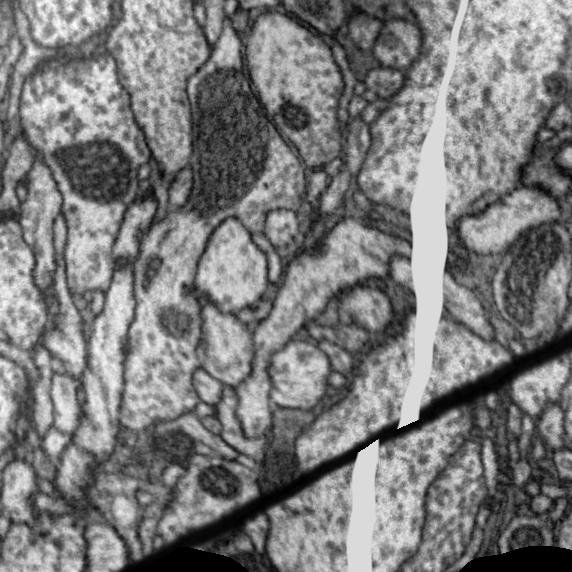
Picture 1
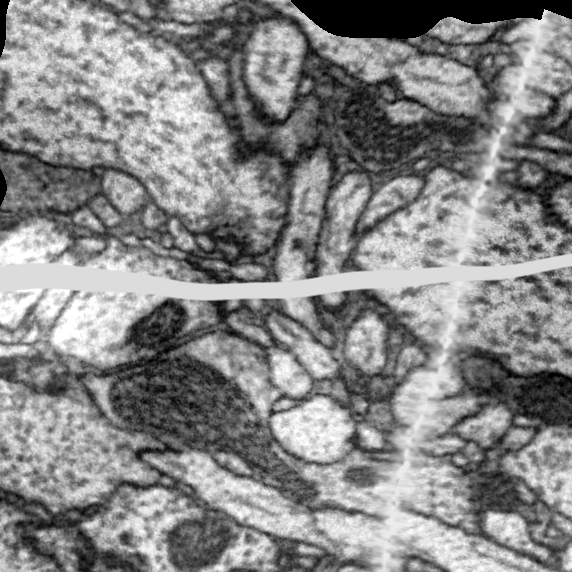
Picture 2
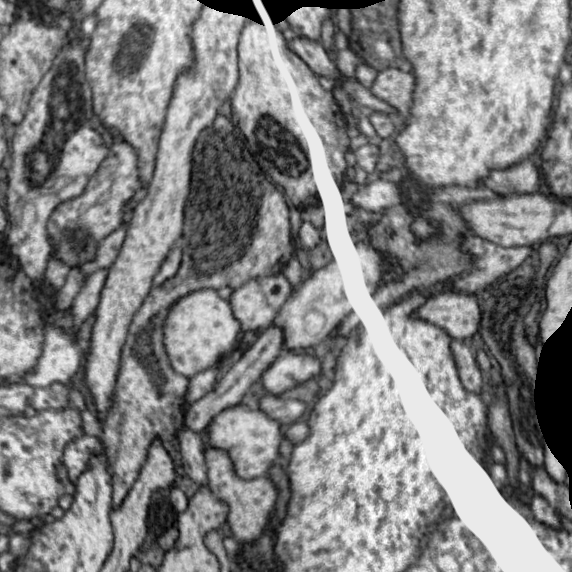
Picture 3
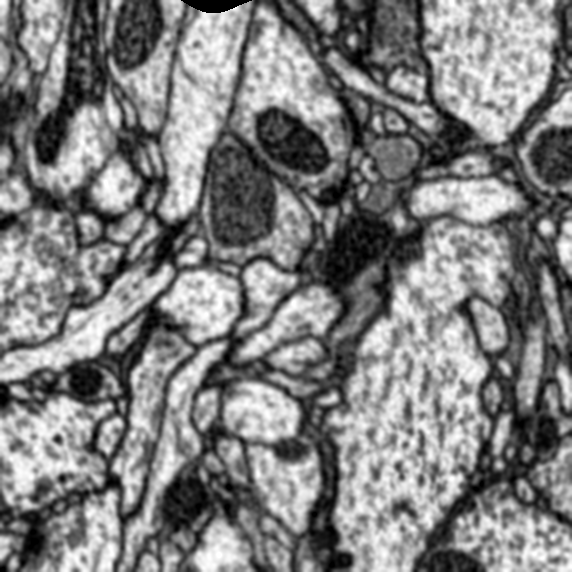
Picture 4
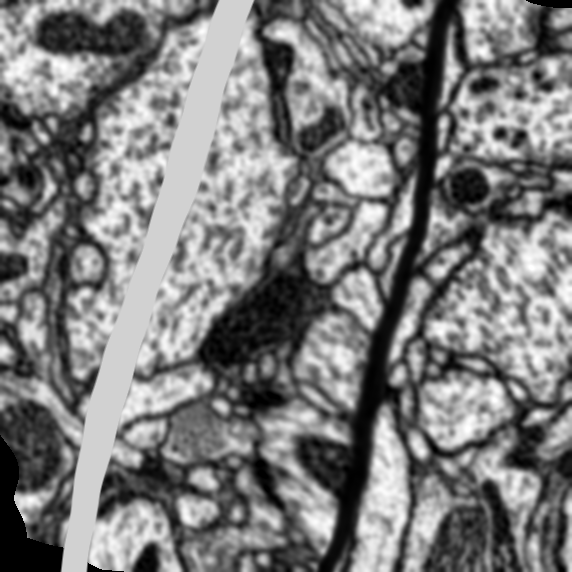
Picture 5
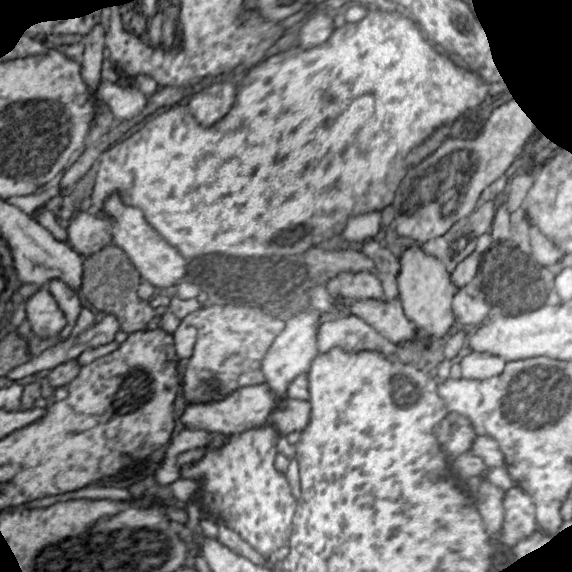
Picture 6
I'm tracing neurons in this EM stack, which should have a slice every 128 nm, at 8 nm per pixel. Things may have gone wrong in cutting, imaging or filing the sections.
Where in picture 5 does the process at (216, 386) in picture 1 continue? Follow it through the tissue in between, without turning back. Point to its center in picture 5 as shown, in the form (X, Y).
(364, 126)

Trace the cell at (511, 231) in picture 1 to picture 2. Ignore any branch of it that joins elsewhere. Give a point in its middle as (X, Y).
(312, 174)

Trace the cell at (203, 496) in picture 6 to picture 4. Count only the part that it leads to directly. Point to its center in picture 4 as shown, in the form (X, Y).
(113, 194)

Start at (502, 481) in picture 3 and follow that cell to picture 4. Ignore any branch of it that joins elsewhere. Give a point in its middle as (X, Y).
(505, 424)

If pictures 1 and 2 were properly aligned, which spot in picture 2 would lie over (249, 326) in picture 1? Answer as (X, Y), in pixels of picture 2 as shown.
(371, 418)

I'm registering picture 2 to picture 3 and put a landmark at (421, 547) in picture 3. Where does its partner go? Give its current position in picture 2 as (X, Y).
(558, 222)

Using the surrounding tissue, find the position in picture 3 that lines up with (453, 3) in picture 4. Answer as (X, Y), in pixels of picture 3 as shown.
(439, 1)

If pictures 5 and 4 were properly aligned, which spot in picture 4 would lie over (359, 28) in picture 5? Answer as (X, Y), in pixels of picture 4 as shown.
(248, 564)

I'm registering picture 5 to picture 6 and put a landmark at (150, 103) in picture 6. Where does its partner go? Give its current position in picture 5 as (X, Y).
(46, 317)

